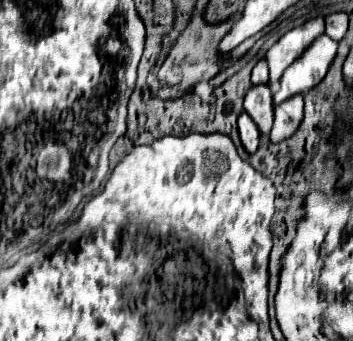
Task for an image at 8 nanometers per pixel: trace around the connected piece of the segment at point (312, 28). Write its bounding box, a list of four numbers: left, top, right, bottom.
[266,16,324,92]

